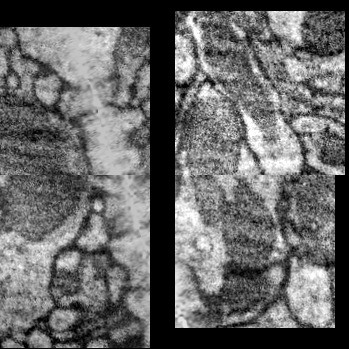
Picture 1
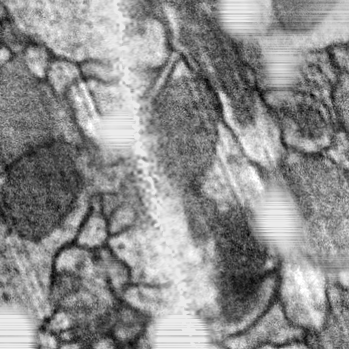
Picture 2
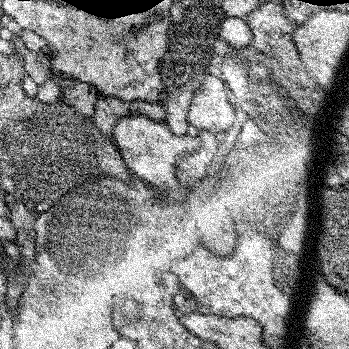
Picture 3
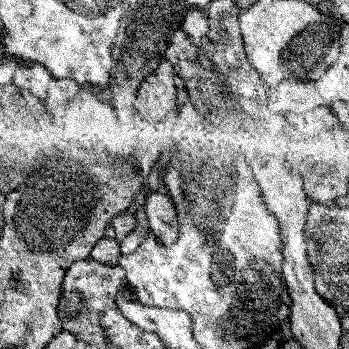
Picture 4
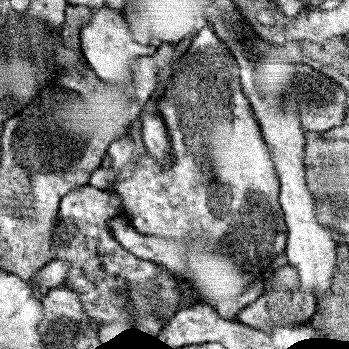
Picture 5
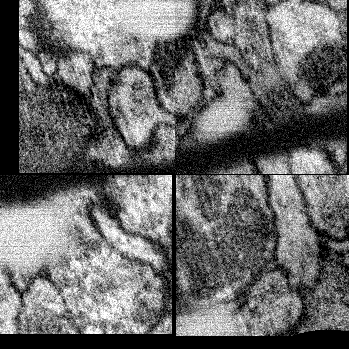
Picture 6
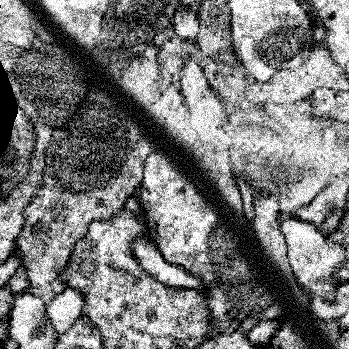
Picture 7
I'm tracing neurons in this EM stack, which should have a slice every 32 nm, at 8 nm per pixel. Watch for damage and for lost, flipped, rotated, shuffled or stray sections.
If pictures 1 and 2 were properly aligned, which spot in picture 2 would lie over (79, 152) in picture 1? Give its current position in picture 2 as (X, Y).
(72, 122)

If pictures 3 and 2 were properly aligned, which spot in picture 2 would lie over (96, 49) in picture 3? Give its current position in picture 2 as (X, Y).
(45, 12)

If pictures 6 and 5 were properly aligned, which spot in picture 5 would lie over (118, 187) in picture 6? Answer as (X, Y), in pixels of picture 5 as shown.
(133, 197)

